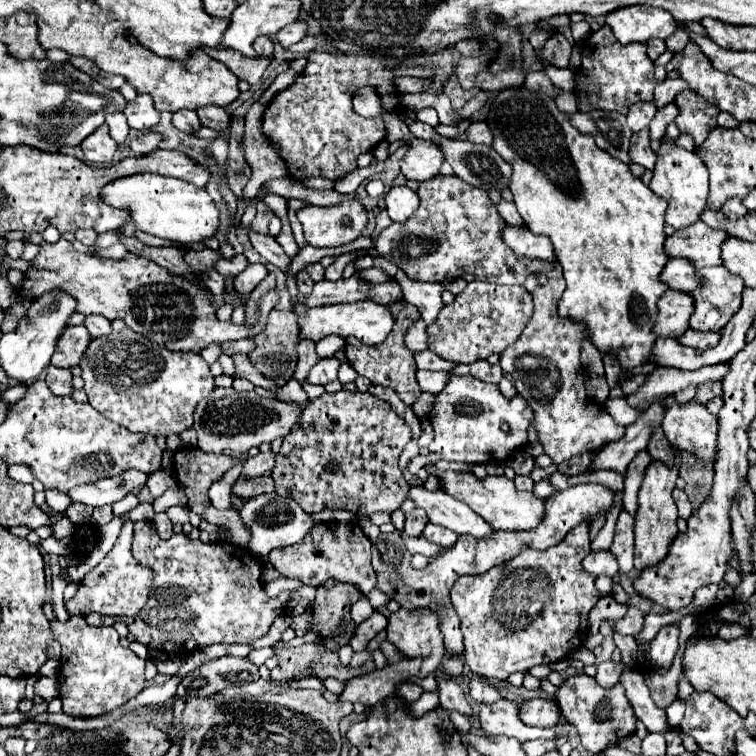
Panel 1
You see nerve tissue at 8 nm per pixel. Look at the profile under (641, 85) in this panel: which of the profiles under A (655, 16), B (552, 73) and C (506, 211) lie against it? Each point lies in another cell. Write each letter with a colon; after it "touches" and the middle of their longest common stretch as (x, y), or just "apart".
A: touches (619, 41)
B: touches (574, 81)
C: apart

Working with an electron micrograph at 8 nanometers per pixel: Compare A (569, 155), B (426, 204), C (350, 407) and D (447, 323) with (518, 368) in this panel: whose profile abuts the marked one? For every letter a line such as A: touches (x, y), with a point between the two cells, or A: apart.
A: touches (567, 317)
B: touches (554, 278)
C: apart
D: touches (525, 325)

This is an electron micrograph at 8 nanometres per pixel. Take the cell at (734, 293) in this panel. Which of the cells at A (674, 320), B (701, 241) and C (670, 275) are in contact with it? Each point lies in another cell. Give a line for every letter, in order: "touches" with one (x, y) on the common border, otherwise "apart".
A: touches (693, 309)
B: touches (707, 266)
C: touches (698, 277)

